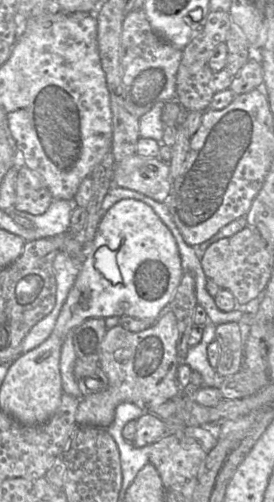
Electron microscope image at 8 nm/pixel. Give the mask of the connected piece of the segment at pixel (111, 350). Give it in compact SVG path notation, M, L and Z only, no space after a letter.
M168 306L152 325L140 332L130 332L120 325L107 329L100 345L99 365L108 378L108 386L104 391L79 400L75 416L77 425L107 428L114 420L116 407L121 403L129 402L145 407L178 396L181 388L176 380L176 341L176 316Z

